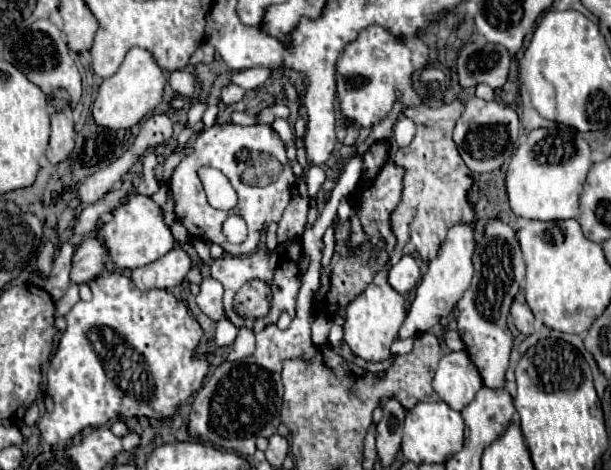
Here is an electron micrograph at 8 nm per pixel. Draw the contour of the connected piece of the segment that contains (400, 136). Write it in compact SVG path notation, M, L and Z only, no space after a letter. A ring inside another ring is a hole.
M396 121L394 141L398 143L398 147L406 147L414 139L414 133L416 133L416 127L412 121Z

